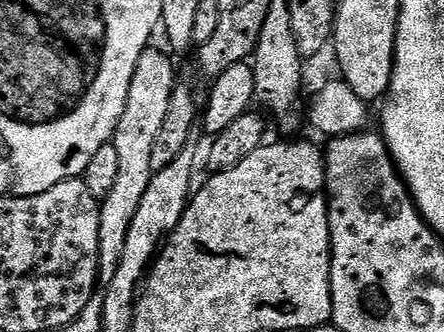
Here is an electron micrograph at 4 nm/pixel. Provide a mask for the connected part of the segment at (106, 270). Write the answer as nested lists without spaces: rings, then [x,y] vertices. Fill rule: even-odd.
[[[151,46],[141,54],[137,70],[133,74],[133,82],[129,86],[129,98],[125,102],[121,122],[117,122],[117,130],[113,137],[118,155],[117,183],[99,205],[99,284],[103,286],[113,282],[113,274],[117,274],[117,262],[121,262],[121,254],[125,254],[125,238],[129,235],[133,214],[137,214],[137,206],[141,206],[145,190],[149,190],[149,182],[153,175],[149,154],[153,154],[157,130],[161,130],[161,122],[165,122],[169,98],[177,87],[175,68],[170,60],[172,57],[166,51],[163,52],[158,52],[155,46]]]

